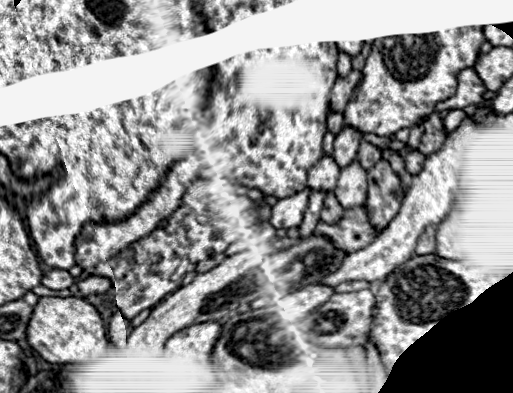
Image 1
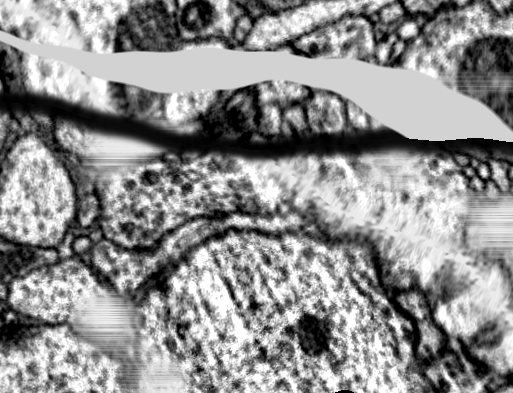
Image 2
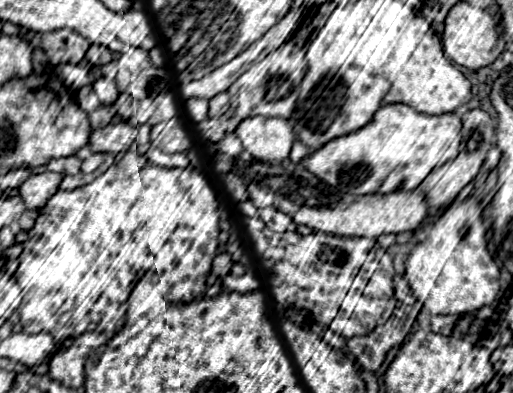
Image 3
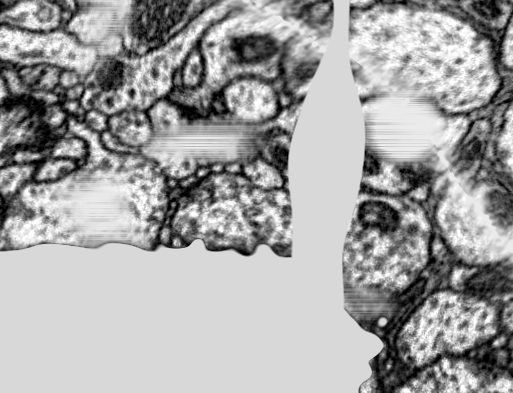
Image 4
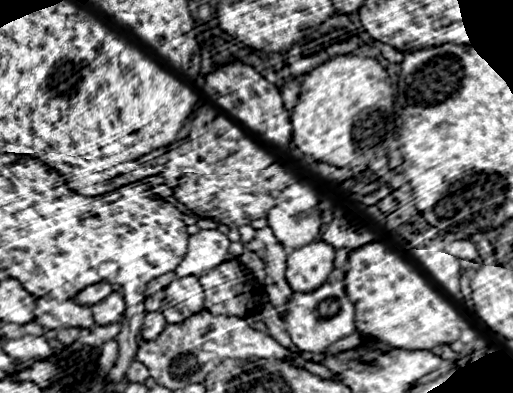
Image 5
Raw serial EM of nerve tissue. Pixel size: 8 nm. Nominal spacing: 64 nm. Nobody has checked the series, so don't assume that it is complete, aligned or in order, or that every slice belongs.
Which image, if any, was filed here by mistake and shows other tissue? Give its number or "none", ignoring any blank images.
none

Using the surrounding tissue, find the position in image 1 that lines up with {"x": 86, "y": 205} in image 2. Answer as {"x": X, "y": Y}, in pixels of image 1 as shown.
{"x": 89, "y": 290}

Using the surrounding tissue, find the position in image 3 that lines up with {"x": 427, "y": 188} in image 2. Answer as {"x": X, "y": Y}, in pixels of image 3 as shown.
{"x": 66, "y": 249}

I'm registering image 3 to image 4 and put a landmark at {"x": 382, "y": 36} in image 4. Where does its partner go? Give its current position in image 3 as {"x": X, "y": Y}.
{"x": 353, "y": 35}

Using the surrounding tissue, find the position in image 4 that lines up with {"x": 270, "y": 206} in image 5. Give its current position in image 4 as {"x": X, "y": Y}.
{"x": 244, "y": 177}

